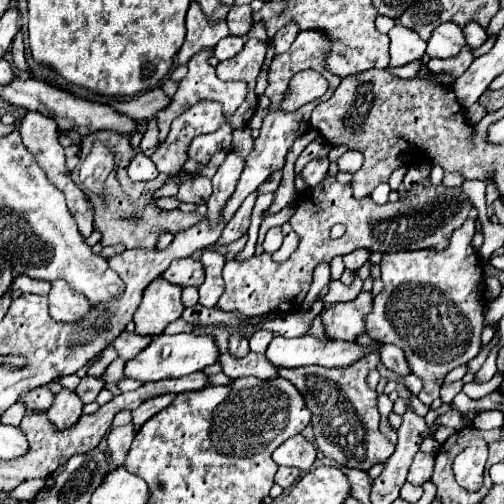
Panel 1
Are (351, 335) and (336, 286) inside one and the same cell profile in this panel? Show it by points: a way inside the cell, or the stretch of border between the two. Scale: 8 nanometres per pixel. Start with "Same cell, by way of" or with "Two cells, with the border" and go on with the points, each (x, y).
Two cells, with the border (324, 306), (334, 305), (335, 303), (354, 301), (359, 296), (359, 293), (362, 292)

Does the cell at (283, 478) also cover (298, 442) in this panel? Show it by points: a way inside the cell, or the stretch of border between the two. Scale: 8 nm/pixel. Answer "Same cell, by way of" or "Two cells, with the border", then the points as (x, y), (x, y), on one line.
Two cells, with the border (278, 466), (296, 467), (297, 469), (299, 469), (299, 471), (302, 471), (303, 473)

